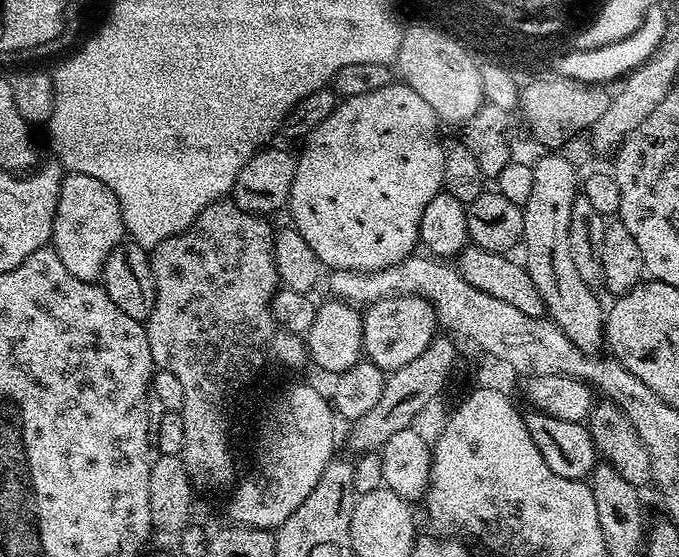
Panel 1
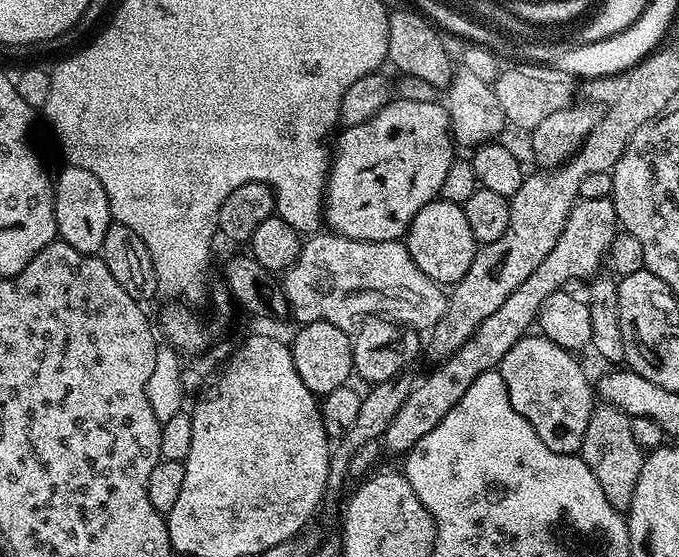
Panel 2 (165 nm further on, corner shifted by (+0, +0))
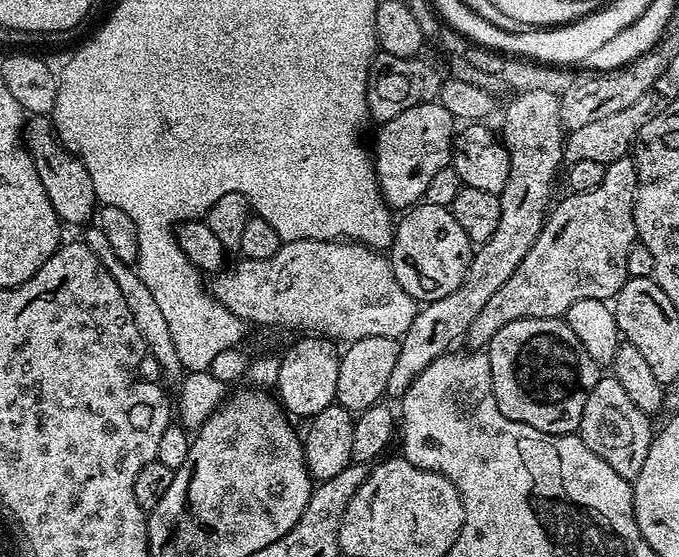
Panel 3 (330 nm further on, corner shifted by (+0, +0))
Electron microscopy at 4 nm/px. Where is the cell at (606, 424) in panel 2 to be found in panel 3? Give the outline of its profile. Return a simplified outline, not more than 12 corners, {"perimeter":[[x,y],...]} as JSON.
{"perimeter":[[611,374],[588,392],[578,435],[622,478],[636,479],[650,417]]}

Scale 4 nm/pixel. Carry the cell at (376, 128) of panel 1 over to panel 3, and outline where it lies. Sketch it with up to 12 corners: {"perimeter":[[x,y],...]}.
{"perimeter":[[443,104],[379,125],[374,163],[389,208],[423,201],[449,167]]}

